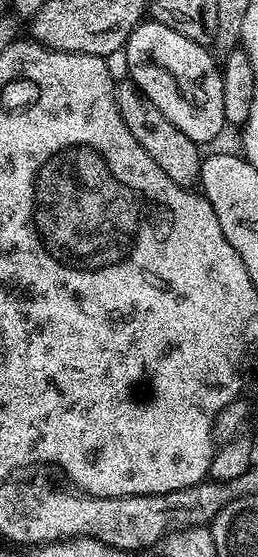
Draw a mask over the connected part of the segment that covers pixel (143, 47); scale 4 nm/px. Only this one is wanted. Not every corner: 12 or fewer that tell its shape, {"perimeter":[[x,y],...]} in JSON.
{"perimeter":[[144,20],[130,81],[189,140],[227,125],[206,46]]}

